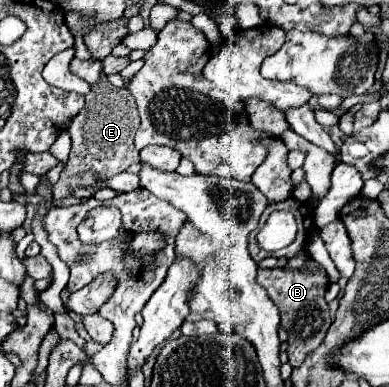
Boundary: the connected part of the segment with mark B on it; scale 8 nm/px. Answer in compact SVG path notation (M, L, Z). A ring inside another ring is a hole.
M258 268L256 276L258 284L262 284L268 290L270 300L280 310L280 326L288 332L288 362L292 368L300 366L304 358L316 350L332 320L328 314L328 304L324 300L324 292L328 288L328 276L324 272L310 272L310 270L290 270L290 268Z

